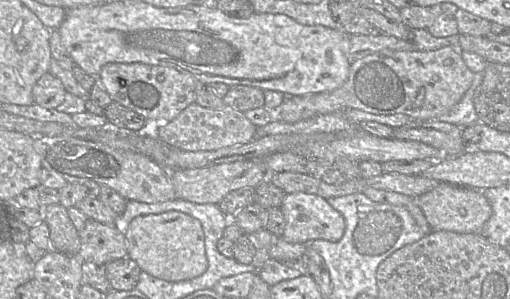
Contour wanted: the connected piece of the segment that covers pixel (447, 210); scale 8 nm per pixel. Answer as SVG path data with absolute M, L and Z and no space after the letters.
M439 183L431 191L418 196L416 200L432 231L479 233L492 215L491 205L482 191L448 183Z

